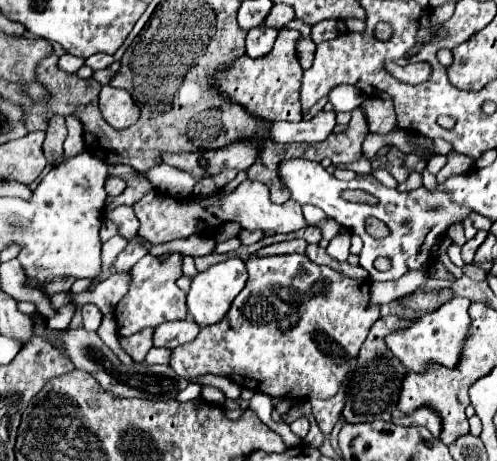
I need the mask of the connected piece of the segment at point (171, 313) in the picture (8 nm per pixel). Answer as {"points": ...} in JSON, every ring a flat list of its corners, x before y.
{"points":[[181,254,169,256,161,262,157,256,143,256,131,270,131,284,129,292,119,300,115,306,115,320,117,320,117,336,135,334,135,330,143,330,147,326,159,326,167,320,185,320,187,318,187,304,185,292,181,292,175,282,181,276]]}

